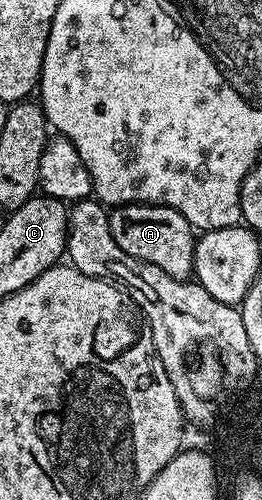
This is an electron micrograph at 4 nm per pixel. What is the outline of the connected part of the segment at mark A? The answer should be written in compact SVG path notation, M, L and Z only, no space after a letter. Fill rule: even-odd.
M123 204L109 212L109 229L111 238L119 246L119 250L127 250L131 258L139 258L143 262L151 262L151 266L159 266L163 274L171 274L176 280L189 280L193 276L193 255L197 245L197 236L193 225L183 218L183 214L174 208L165 208L161 204Z

